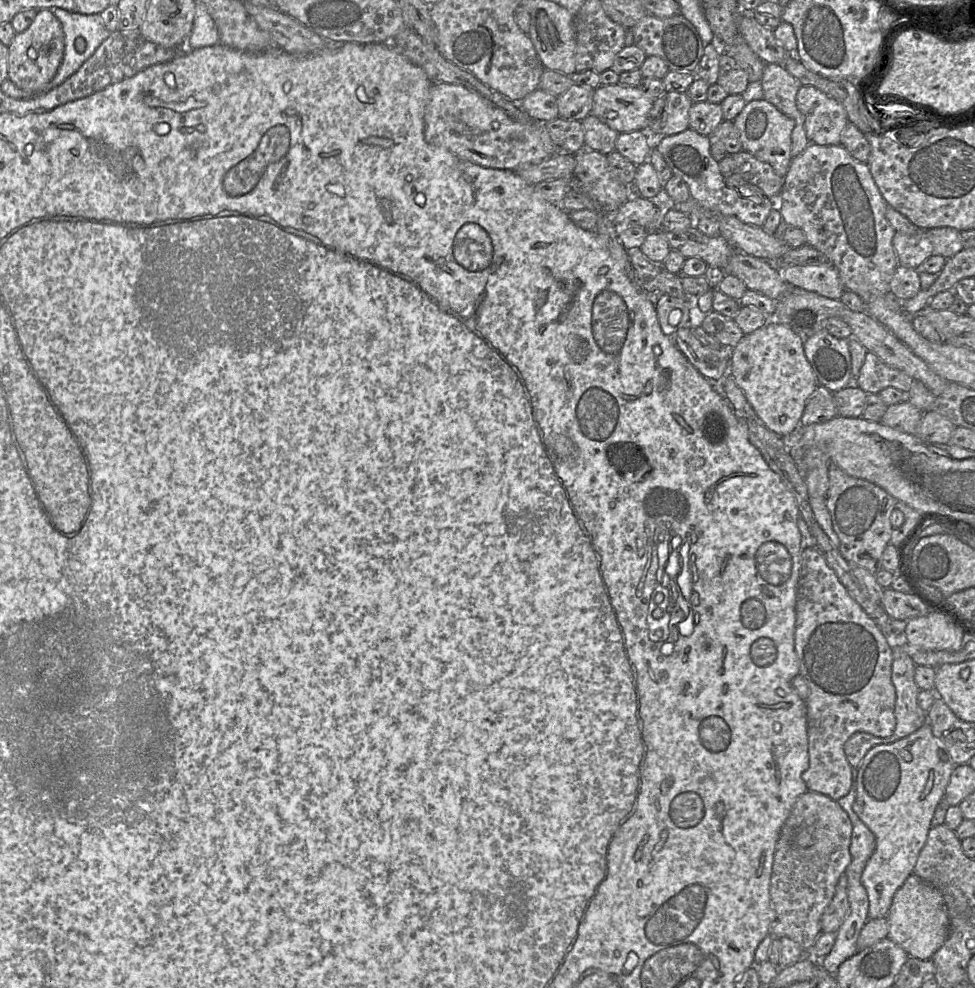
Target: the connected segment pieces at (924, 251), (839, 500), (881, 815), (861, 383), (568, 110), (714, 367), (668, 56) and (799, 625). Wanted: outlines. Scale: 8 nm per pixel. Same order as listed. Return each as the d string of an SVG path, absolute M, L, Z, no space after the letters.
M918 230L916 234L896 232L893 247L899 265L917 269L927 258L934 254L934 247L929 241L926 230Z
M829 463L828 473L829 488L826 495L826 506L833 530L839 539L838 550L849 565L861 566L875 574L882 569L882 554L891 538L890 514L898 500L876 484L848 475L834 463Z
M925 723L914 733L890 744L872 747L857 768L857 792L853 810L875 836L875 849L861 875L869 900L869 919L886 917L893 896L913 874L936 806L957 765L939 747L932 729Z
M867 351L864 364L853 383L866 393L878 394L886 387L909 392L914 379L905 372L889 366L874 353Z
M574 84L557 97L559 117L582 121L591 114L594 89Z
M692 327L681 328L669 337L688 361L708 380L722 381L729 376L734 347L708 348L697 339Z
M679 14L679 15L669 17L669 18L658 18L658 17L653 16L653 15L646 15L635 26L633 26L632 28L627 28L627 29L632 29L632 31L633 31L634 46L637 46L640 49L642 49L645 52L646 56L658 56L658 57L660 57L667 64L668 69L670 71L686 72L686 73L693 73L693 74L696 71L698 64L700 63L701 58L702 58L703 53L704 53L704 44L702 42L702 39L701 39L697 29L683 15Z
M817 548L801 552L794 628L799 674L808 685L805 699L809 767L802 774L808 791L839 800L852 786L845 742L856 732L890 737L896 725L896 691L891 680L893 641L850 596Z

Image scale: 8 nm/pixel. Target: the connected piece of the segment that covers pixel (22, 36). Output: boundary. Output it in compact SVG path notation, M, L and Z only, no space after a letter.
M48 8L36 10L37 15L31 25L25 31L16 33L8 46L8 79L27 93L43 93L45 85L53 79L62 62L65 48L63 28L53 11Z

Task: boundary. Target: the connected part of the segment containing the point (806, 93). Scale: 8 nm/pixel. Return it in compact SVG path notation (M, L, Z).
M802 85L796 95L796 105L804 117L809 144L840 145L848 117L839 102L813 86Z

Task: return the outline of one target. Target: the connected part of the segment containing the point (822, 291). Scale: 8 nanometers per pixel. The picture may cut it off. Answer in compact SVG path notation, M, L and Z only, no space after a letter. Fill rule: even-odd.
M832 264L793 265L778 268L792 287L803 288L821 296L840 300L845 288L837 269Z

